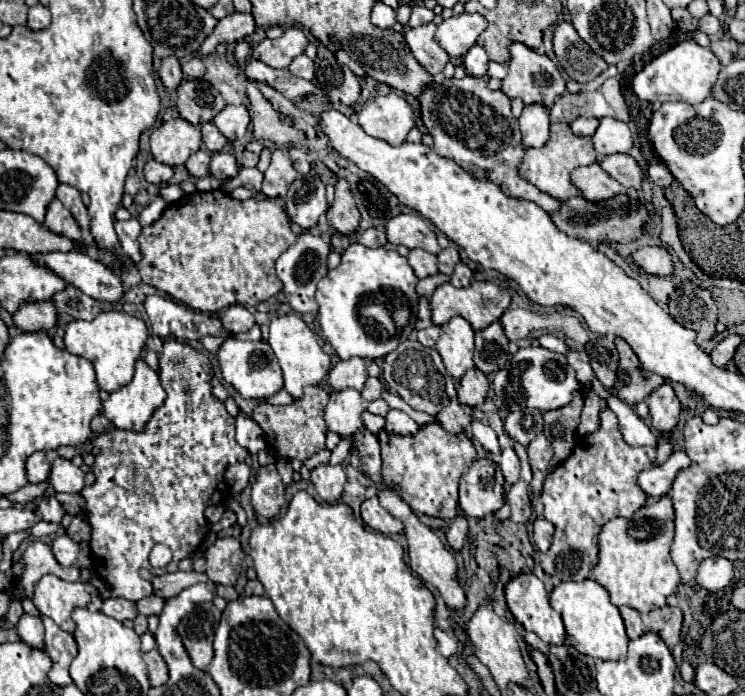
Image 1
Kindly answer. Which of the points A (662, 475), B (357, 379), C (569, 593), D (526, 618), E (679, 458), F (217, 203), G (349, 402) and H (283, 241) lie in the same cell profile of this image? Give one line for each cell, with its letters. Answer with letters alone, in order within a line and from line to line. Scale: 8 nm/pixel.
A E
B
C
D
F H
G

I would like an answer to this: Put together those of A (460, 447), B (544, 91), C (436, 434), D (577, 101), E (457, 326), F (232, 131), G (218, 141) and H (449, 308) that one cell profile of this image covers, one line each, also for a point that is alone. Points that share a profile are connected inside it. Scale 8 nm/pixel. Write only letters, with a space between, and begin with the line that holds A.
A C
B
D
E
F
G
H

